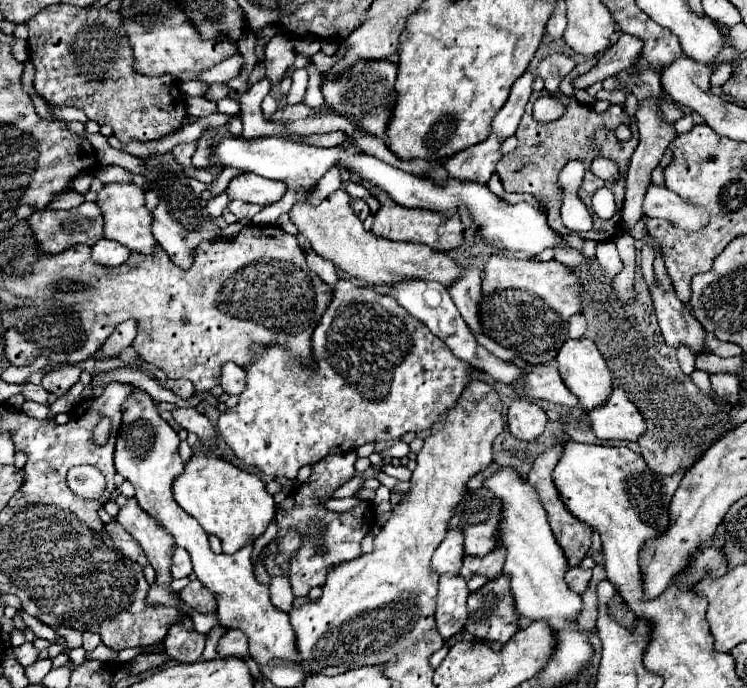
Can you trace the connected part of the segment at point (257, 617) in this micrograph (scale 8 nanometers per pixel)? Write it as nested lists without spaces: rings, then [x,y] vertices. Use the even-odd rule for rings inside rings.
[[[134,392],[124,402],[124,416],[122,426],[116,440],[116,454],[114,466],[116,472],[122,474],[136,490],[138,504],[156,518],[174,538],[174,546],[188,550],[194,566],[196,578],[210,588],[214,596],[218,596],[218,620],[224,628],[238,628],[248,636],[250,642],[250,656],[258,664],[266,664],[274,658],[282,660],[298,660],[296,646],[294,646],[294,630],[288,622],[288,614],[274,608],[268,598],[268,588],[258,584],[252,572],[252,546],[250,540],[242,550],[230,554],[214,554],[208,544],[208,534],[202,526],[186,514],[172,498],[172,478],[176,478],[184,462],[178,456],[178,434],[170,428],[166,420],[160,418],[154,400],[146,392]]]

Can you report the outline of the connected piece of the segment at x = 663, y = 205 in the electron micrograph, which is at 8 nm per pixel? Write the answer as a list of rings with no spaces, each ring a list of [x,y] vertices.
[[[648,184],[644,194],[644,216],[646,218],[664,218],[684,230],[700,230],[708,222],[708,214],[704,208],[692,206],[678,198],[664,186]]]

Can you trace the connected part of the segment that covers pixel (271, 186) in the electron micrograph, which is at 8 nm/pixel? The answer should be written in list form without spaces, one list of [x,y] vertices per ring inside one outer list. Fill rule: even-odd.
[[[250,172],[234,176],[226,188],[228,200],[244,200],[262,206],[278,202],[284,196],[284,192],[286,192],[286,184],[278,180],[266,180]]]

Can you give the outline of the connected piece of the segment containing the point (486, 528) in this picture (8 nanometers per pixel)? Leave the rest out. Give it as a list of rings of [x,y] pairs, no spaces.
[[[486,488],[468,490],[462,496],[462,502],[454,508],[454,516],[448,522],[448,530],[460,530],[464,534],[464,554],[466,556],[486,556],[496,546],[496,526],[500,520],[500,502]]]

